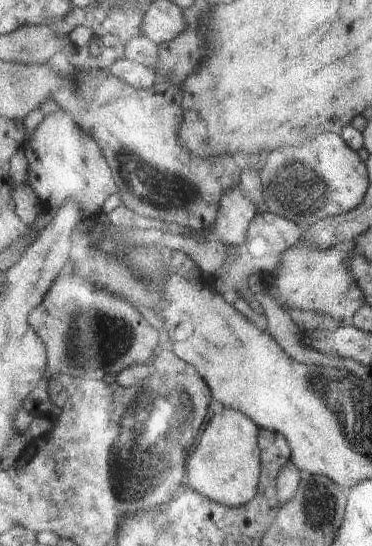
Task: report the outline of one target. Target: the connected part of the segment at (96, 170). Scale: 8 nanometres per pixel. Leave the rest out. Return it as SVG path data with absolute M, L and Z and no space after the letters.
M60 111L56 115L50 115L34 133L32 147L32 153L28 153L30 183L34 183L34 189L40 199L46 205L52 205L50 209L60 209L60 205L54 205L58 203L58 199L62 199L60 203L64 205L70 203L72 197L78 197L84 201L86 215L90 217L96 213L101 214L102 207L110 199L110 195L120 191L102 147L92 135L84 131L82 123L70 111L64 111L63 115L60 115Z

